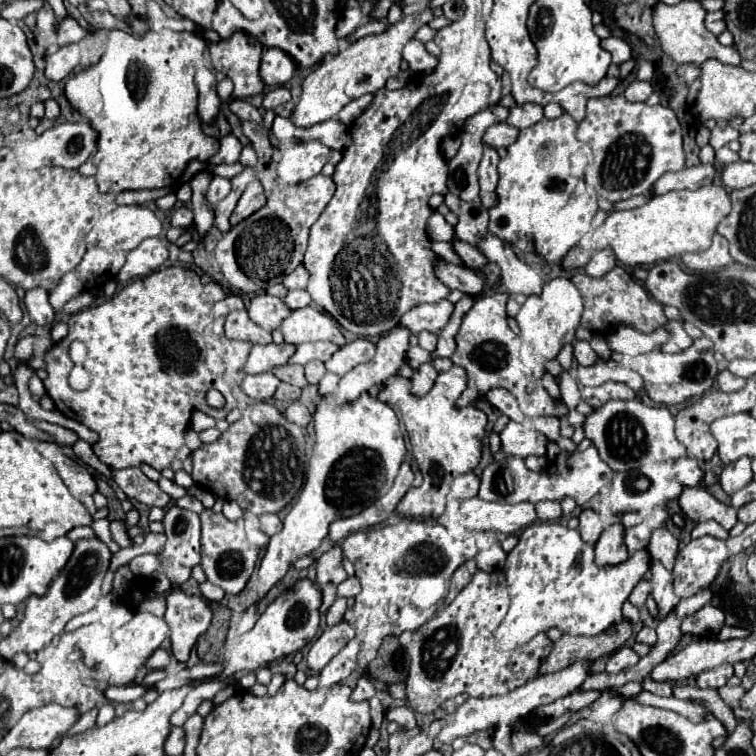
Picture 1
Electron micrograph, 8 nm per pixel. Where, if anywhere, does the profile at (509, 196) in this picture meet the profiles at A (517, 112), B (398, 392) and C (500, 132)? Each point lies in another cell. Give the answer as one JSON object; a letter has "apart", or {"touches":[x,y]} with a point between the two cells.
{"A":{"touches":[531,124]},"B":"apart","C":{"touches":[515,139]}}

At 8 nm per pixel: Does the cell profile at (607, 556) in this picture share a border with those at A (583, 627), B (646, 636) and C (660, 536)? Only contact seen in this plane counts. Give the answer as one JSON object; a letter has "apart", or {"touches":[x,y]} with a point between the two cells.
{"A":{"touches":[607,564]},"B":"apart","C":"apart"}

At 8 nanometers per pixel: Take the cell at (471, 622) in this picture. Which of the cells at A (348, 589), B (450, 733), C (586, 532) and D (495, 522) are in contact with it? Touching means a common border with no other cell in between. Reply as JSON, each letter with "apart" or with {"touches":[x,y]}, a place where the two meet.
{"A":"apart","B":{"touches":[505,692]},"C":"apart","D":"apart"}

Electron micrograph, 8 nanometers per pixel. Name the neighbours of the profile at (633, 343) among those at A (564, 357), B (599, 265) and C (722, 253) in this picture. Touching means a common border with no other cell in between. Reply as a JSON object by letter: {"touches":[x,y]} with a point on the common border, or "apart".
{"A":"apart","B":"apart","C":"apart"}

